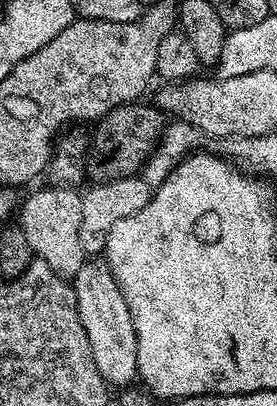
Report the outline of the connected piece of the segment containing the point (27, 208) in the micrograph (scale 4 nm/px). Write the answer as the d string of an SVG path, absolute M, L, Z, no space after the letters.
M48 187L33 193L24 204L22 201L17 212L17 217L19 216L17 226L25 230L25 239L28 240L32 253L38 259L47 262L57 274L73 278L85 262L85 253L81 246L83 197L73 188Z

